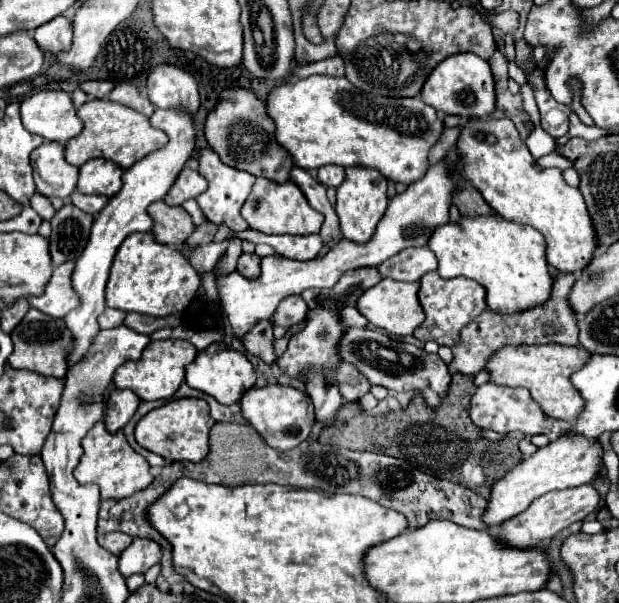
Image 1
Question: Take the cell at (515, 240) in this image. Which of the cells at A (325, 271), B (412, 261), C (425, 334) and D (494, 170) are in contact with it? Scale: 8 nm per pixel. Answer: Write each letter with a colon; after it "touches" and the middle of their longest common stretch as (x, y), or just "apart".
A: touches (434, 229)
B: touches (435, 256)
C: touches (469, 279)
D: touches (529, 225)

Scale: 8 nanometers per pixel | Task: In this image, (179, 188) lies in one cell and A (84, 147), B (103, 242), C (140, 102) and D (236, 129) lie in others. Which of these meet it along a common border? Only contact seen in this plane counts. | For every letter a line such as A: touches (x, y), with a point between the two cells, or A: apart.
A: apart
B: touches (173, 182)
C: apart
D: apart

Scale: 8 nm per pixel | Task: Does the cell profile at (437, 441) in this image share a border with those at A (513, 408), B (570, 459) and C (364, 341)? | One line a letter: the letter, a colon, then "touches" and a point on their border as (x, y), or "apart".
A: touches (469, 414)
B: touches (502, 477)
C: touches (442, 399)

